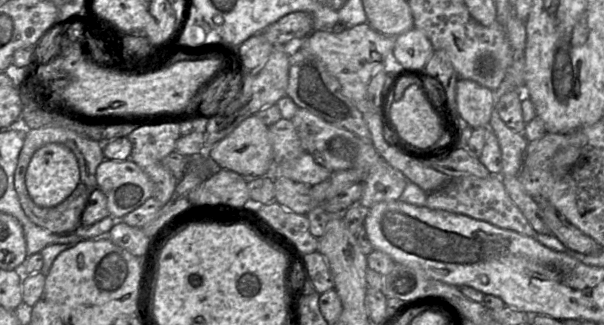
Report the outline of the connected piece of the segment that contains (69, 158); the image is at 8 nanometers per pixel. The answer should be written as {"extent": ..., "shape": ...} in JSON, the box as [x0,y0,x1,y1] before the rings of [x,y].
{"extent":[26,144,80,208],"shape":[[[47,144],[33,155],[26,173],[26,187],[33,202],[52,208],[64,202],[80,183],[80,168],[75,154],[65,145]]]}

